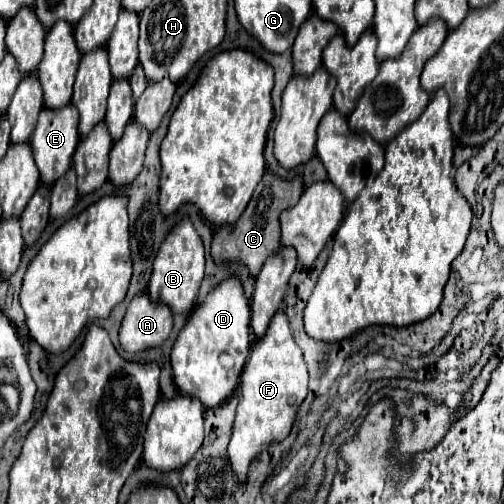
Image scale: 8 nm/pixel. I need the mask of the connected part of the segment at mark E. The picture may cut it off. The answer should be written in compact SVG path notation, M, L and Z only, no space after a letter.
M66 105L60 109L42 109L42 115L38 117L38 125L34 129L34 135L30 139L32 151L34 151L34 159L36 165L40 169L40 179L46 185L52 185L58 177L62 177L70 165L72 165L72 155L76 151L76 145L80 141L80 133L78 133L78 111L74 105Z

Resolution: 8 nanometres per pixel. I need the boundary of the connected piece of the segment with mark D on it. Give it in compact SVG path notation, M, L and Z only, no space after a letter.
M236 275L220 281L204 299L196 305L186 325L180 329L172 347L170 363L172 377L184 395L194 395L204 407L218 407L234 393L242 367L248 359L252 345L250 331L250 301Z

